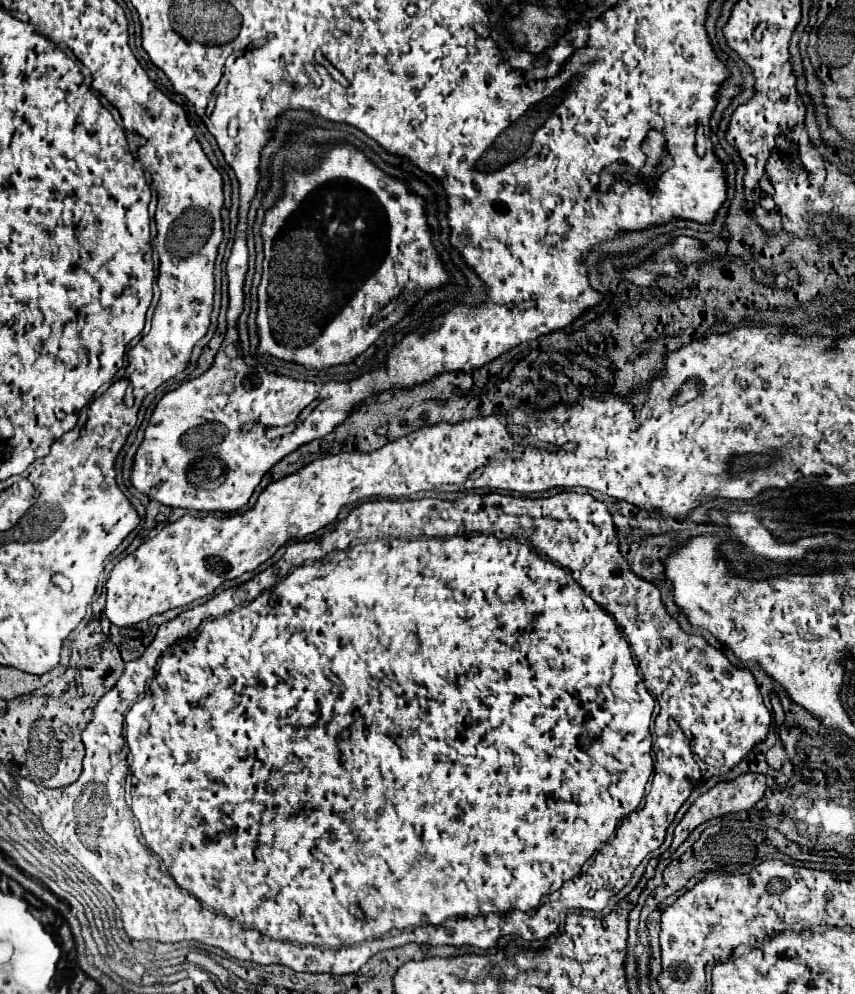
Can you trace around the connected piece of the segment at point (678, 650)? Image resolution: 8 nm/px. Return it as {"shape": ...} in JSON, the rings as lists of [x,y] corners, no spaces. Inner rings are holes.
{"shape":[[[560,492],[560,494],[556,494],[556,496],[550,496],[550,498],[516,498],[516,496],[506,496],[506,494],[486,494],[486,496],[478,496],[478,494],[466,494],[466,496],[462,496],[462,498],[458,498],[458,500],[474,500],[474,502],[478,502],[478,500],[480,500],[480,504],[432,504],[432,506],[424,506],[424,508],[414,508],[414,502],[416,502],[416,504],[420,504],[420,502],[418,502],[418,500],[374,500],[374,502],[372,502],[372,500],[370,500],[370,502],[362,502],[362,504],[360,504],[360,506],[356,506],[356,508],[354,508],[354,510],[350,510],[350,514],[348,514],[348,516],[346,516],[346,518],[344,518],[344,520],[340,520],[340,522],[338,522],[338,524],[336,524],[336,528],[334,528],[334,532],[328,532],[328,534],[324,534],[324,536],[322,536],[322,538],[320,538],[320,540],[318,540],[318,542],[314,542],[314,540],[310,540],[310,542],[294,542],[294,544],[288,544],[288,548],[286,548],[286,552],[284,552],[284,556],[282,556],[282,558],[280,558],[280,560],[278,560],[278,562],[276,562],[276,564],[274,564],[274,566],[270,566],[270,568],[266,568],[266,570],[268,570],[268,576],[270,576],[270,574],[274,574],[274,582],[270,582],[270,580],[268,580],[268,578],[266,578],[266,574],[262,574],[262,576],[258,576],[258,588],[256,588],[256,584],[254,584],[254,586],[250,586],[250,584],[242,584],[242,586],[240,586],[240,590],[244,590],[244,592],[246,592],[246,600],[248,600],[248,602],[250,602],[250,600],[252,600],[252,602],[250,602],[250,604],[246,604],[246,606],[242,606],[242,608],[238,608],[238,610],[234,610],[234,608],[236,608],[236,600],[234,600],[234,592],[236,592],[236,590],[226,590],[226,592],[222,592],[222,594],[218,594],[218,596],[214,596],[214,598],[212,598],[212,600],[208,600],[208,602],[204,602],[204,604],[200,604],[200,606],[194,606],[194,608],[190,608],[190,610],[186,610],[186,612],[180,612],[180,614],[178,614],[178,616],[176,616],[176,618],[174,618],[174,620],[182,620],[182,624],[184,624],[184,628],[182,628],[182,630],[184,630],[184,632],[190,632],[190,630],[192,630],[192,632],[194,632],[194,630],[196,630],[196,622],[198,622],[198,628],[202,628],[202,624],[206,624],[206,620],[212,620],[212,622],[208,622],[208,624],[206,624],[206,626],[204,626],[204,630],[202,630],[202,632],[198,632],[198,634],[194,634],[194,636],[190,636],[190,638],[186,638],[186,640],[184,640],[184,642],[182,642],[182,644],[176,644],[176,646],[174,646],[174,648],[168,648],[168,646],[172,646],[172,644],[170,644],[170,628],[172,628],[172,622],[166,622],[166,624],[162,624],[162,626],[160,626],[160,628],[158,628],[158,634],[156,634],[156,638],[154,638],[154,640],[152,640],[152,644],[150,644],[150,646],[148,646],[148,648],[146,648],[146,652],[144,652],[144,656],[142,656],[142,658],[138,658],[138,660],[134,660],[134,662],[130,662],[130,664],[126,664],[126,670],[124,670],[124,674],[122,674],[122,678],[120,678],[120,680],[118,680],[118,684],[116,684],[116,686],[114,686],[114,690],[110,690],[110,692],[106,692],[106,694],[104,694],[104,696],[102,696],[102,700],[100,700],[100,702],[98,702],[98,706],[96,706],[96,710],[94,710],[94,718],[92,718],[92,722],[90,722],[90,724],[88,724],[88,726],[86,726],[86,730],[84,730],[84,732],[82,732],[82,742],[84,742],[84,746],[86,746],[86,758],[84,758],[84,770],[82,770],[82,774],[80,774],[80,778],[78,778],[78,780],[76,780],[76,782],[74,782],[74,784],[72,784],[72,786],[66,786],[66,788],[58,788],[58,790],[50,790],[50,788],[38,788],[38,784],[34,784],[34,782],[32,782],[32,780],[26,780],[26,778],[18,778],[18,776],[10,776],[10,774],[6,774],[6,780],[4,780],[4,782],[6,782],[6,784],[8,784],[8,778],[10,778],[10,792],[12,792],[12,794],[14,794],[14,796],[18,796],[18,798],[20,798],[20,802],[22,802],[22,804],[24,804],[24,806],[26,806],[26,810],[28,810],[28,812],[32,812],[32,814],[34,814],[34,816],[36,816],[36,818],[38,818],[38,820],[40,820],[40,824],[42,824],[42,828],[44,828],[44,832],[46,832],[46,834],[48,834],[48,836],[50,836],[50,838],[52,838],[52,840],[54,840],[54,842],[56,842],[56,846],[58,846],[58,848],[62,848],[62,850],[66,850],[66,852],[68,852],[68,854],[72,854],[72,856],[74,856],[74,858],[76,858],[76,860],[78,860],[78,862],[80,862],[80,864],[82,864],[82,868],[84,868],[84,870],[86,870],[86,872],[88,872],[88,874],[90,874],[90,876],[92,876],[92,878],[96,878],[96,880],[98,880],[98,882],[100,882],[100,884],[102,884],[102,886],[104,886],[104,888],[106,888],[106,890],[108,890],[108,894],[110,894],[110,896],[112,896],[112,898],[114,898],[114,904],[116,904],[116,906],[118,906],[118,910],[120,910],[120,918],[122,918],[122,925],[119,925],[119,926],[118,926],[118,927],[117,927],[117,928],[118,928],[118,930],[121,930],[121,931],[122,931],[122,930],[123,930],[123,926],[124,926],[124,932],[126,932],[126,934],[128,934],[128,936],[130,936],[130,938],[134,938],[134,940],[158,940],[158,942],[180,942],[180,940],[198,940],[198,942],[204,942],[204,944],[208,944],[208,946],[214,946],[214,948],[220,948],[220,950],[224,950],[224,952],[226,952],[226,954],[228,954],[228,956],[230,956],[230,958],[238,958],[238,960],[248,960],[248,962],[256,962],[256,964],[284,964],[284,966],[288,966],[288,968],[292,968],[292,970],[296,970],[296,972],[312,972],[312,974],[320,974],[320,972],[328,972],[328,974],[338,974],[338,976],[342,976],[342,974],[352,974],[352,972],[358,972],[358,968],[360,968],[360,966],[362,966],[362,964],[366,964],[366,960],[370,960],[370,956],[374,956],[374,954],[377,954],[377,953],[378,953],[378,952],[380,952],[380,951],[382,951],[382,950],[386,950],[386,949],[392,949],[392,948],[396,948],[396,946],[402,946],[402,944],[408,944],[408,943],[414,943],[414,942],[415,942],[415,943],[416,943],[416,944],[422,944],[422,945],[424,945],[424,944],[425,944],[425,945],[430,945],[430,946],[436,946],[436,945],[450,945],[450,946],[455,946],[455,947],[456,947],[456,948],[458,948],[458,946],[462,946],[462,944],[468,944],[468,946],[476,946],[476,948],[482,948],[482,950],[486,950],[486,948],[490,948],[490,946],[494,946],[494,944],[496,944],[496,940],[498,940],[498,938],[500,938],[500,936],[506,936],[506,934],[516,934],[516,936],[522,936],[522,938],[526,938],[526,940],[536,940],[536,938],[548,938],[548,936],[550,936],[550,934],[552,934],[552,932],[556,932],[556,931],[557,931],[557,930],[558,930],[558,927],[559,927],[559,923],[557,923],[557,922],[556,922],[556,920],[557,920],[557,917],[556,917],[556,912],[552,912],[552,914],[550,914],[550,904],[547,904],[547,903],[546,903],[546,904],[543,904],[543,905],[540,905],[540,906],[539,906],[539,907],[538,907],[538,908],[537,908],[537,910],[532,910],[532,908],[536,908],[536,906],[538,906],[538,902],[540,902],[540,900],[542,900],[542,896],[544,896],[544,894],[550,894],[550,892],[552,892],[552,888],[554,888],[554,890],[558,890],[558,888],[560,888],[560,886],[561,886],[561,888],[560,888],[560,890],[559,890],[559,892],[560,892],[560,893],[561,893],[561,895],[560,895],[560,898],[559,898],[559,900],[561,900],[561,901],[562,901],[562,902],[563,902],[563,903],[564,903],[564,905],[565,905],[565,906],[566,906],[566,908],[576,908],[576,909],[587,909],[587,910],[592,910],[592,911],[596,911],[596,912],[600,912],[600,911],[602,911],[602,910],[604,910],[604,908],[606,908],[606,904],[608,904],[608,902],[610,902],[610,898],[612,898],[612,896],[614,896],[614,894],[618,894],[618,892],[620,892],[620,890],[622,890],[622,888],[624,888],[624,886],[626,886],[626,884],[628,884],[628,880],[630,880],[630,876],[632,876],[632,872],[634,872],[634,868],[636,868],[636,866],[638,866],[638,864],[640,864],[640,862],[642,862],[642,860],[644,860],[644,858],[646,858],[646,856],[648,856],[648,854],[650,854],[650,852],[654,852],[654,850],[656,850],[656,848],[660,848],[660,846],[662,846],[662,842],[664,842],[664,834],[666,834],[666,828],[668,828],[668,826],[670,826],[670,822],[672,822],[672,820],[674,820],[674,816],[676,816],[676,812],[678,812],[678,810],[680,810],[680,806],[682,806],[682,804],[684,804],[684,802],[686,802],[686,798],[688,798],[688,796],[690,796],[690,792],[692,792],[692,790],[694,790],[694,786],[696,786],[696,784],[700,784],[700,782],[702,782],[702,780],[706,780],[706,778],[710,778],[710,776],[720,776],[720,774],[726,774],[726,772],[728,772],[728,770],[732,770],[732,768],[734,768],[734,766],[736,766],[736,764],[740,764],[740,762],[742,762],[742,760],[744,760],[744,758],[746,758],[746,756],[748,756],[748,754],[750,754],[750,752],[752,752],[752,750],[754,750],[754,746],[756,746],[756,744],[760,744],[760,742],[764,742],[764,740],[766,740],[766,736],[768,736],[768,730],[770,730],[770,722],[772,722],[772,714],[770,714],[770,710],[768,710],[768,708],[766,708],[766,706],[764,706],[764,702],[762,702],[762,696],[760,696],[760,692],[758,692],[758,684],[756,684],[756,680],[754,680],[754,676],[752,676],[752,672],[750,672],[750,670],[748,670],[748,668],[736,668],[736,666],[732,666],[732,664],[730,664],[730,660],[728,660],[728,658],[726,658],[726,656],[724,656],[724,652],[722,652],[722,650],[718,650],[718,648],[714,648],[714,646],[710,646],[710,644],[708,644],[708,642],[706,642],[706,640],[704,640],[704,638],[702,638],[702,636],[694,636],[694,634],[688,634],[688,632],[684,632],[684,630],[682,630],[682,628],[680,628],[680,624],[678,624],[678,620],[674,620],[674,618],[672,618],[672,616],[670,616],[670,614],[668,614],[668,612],[666,612],[666,608],[664,608],[664,604],[662,604],[662,598],[660,598],[660,590],[658,590],[658,588],[656,588],[656,586],[654,586],[654,584],[650,584],[650,582],[646,582],[646,580],[642,580],[642,578],[638,578],[638,576],[636,576],[636,574],[634,574],[634,572],[632,572],[632,570],[630,570],[630,566],[628,566],[628,562],[626,562],[626,560],[624,560],[624,558],[622,558],[622,554],[620,554],[620,548],[618,548],[618,534],[616,534],[616,526],[614,526],[614,522],[612,522],[612,516],[610,516],[610,512],[608,512],[608,508],[606,508],[606,504],[602,504],[602,502],[598,502],[598,500],[594,500],[594,498],[592,498],[592,496],[590,496],[590,494],[578,494],[578,492]],[[502,534],[504,534],[504,536],[508,536],[508,538],[506,538],[506,540],[500,540],[500,538],[496,538],[496,536],[502,536]],[[260,604],[264,604],[264,608],[262,608],[262,612],[258,612],[258,606],[260,606]],[[612,616],[614,616],[614,620],[616,620],[616,624],[618,624],[618,626],[620,626],[620,628],[622,628],[622,630],[624,630],[624,634],[626,634],[626,638],[628,638],[628,642],[630,642],[630,644],[628,644],[628,642],[626,642],[626,638],[624,638],[624,636],[622,636],[622,632],[620,632],[620,628],[618,628],[618,626],[616,626],[616,624],[614,624],[614,620],[612,620]],[[630,646],[632,646],[632,652],[634,652],[634,656],[636,656],[636,660],[638,660],[638,666],[640,666],[640,670],[642,670],[642,674],[644,674],[644,684],[646,684],[646,686],[644,686],[644,684],[642,684],[642,678],[640,678],[640,676],[638,676],[638,670],[636,670],[636,664],[634,664],[634,660],[632,660],[632,652],[630,652]],[[646,688],[648,688],[648,692],[650,692],[650,694],[652,694],[652,696],[654,696],[654,698],[656,698],[656,700],[658,700],[658,704],[660,704],[660,714],[658,714],[658,718],[656,718],[656,722],[654,722],[654,724],[656,724],[656,726],[654,726],[654,728],[656,728],[656,740],[654,740],[654,762],[652,762],[652,756],[650,756],[650,750],[652,750],[652,734],[650,734],[650,716],[652,716],[652,708],[654,708],[654,698],[652,698],[652,696],[650,696],[650,694],[648,694],[648,692],[646,692]],[[124,716],[126,716],[126,724],[128,724],[128,726],[126,726],[126,738],[128,738],[128,746],[126,746],[126,740],[124,740],[124,736],[122,736],[122,726],[124,726]],[[128,747],[129,747],[129,750],[130,750],[130,752],[131,752],[131,754],[132,754],[132,756],[134,756],[134,764],[132,764],[132,766],[131,766],[131,767],[130,767],[130,772],[131,772],[131,774],[132,774],[132,810],[131,810],[131,808],[128,808],[128,806],[126,806],[126,800],[125,800],[125,784],[126,784],[126,772],[128,772],[128,762],[126,762],[126,756],[128,756]],[[710,750],[722,750],[722,752],[724,752],[724,766],[722,766],[722,768],[710,768],[710,766],[708,766],[708,764],[706,764],[706,762],[704,762],[704,758],[706,758],[706,754],[708,754],[708,752],[710,752]],[[652,764],[654,764],[654,776],[652,776],[652,786],[650,786],[650,792],[648,792],[648,794],[646,794],[646,802],[644,802],[644,806],[642,806],[642,808],[640,808],[640,810],[636,810],[636,808],[638,808],[638,804],[640,804],[640,800],[642,800],[642,796],[644,796],[644,788],[646,788],[646,782],[648,782],[648,778],[650,778],[650,774],[652,774]],[[134,816],[136,816],[136,818],[138,818],[138,822],[140,822],[140,828],[142,828],[142,836],[144,836],[144,840],[146,840],[146,846],[148,846],[148,848],[150,848],[150,850],[152,850],[152,852],[156,852],[156,855],[153,855],[153,856],[152,856],[152,854],[150,854],[150,850],[148,850],[148,848],[146,848],[146,846],[144,846],[144,844],[142,844],[142,840],[140,840],[140,838],[138,838],[138,834],[136,834],[136,824],[134,824]],[[596,852],[598,852],[598,853],[597,853],[597,855],[596,855],[596,858],[594,858],[594,862],[592,862],[592,864],[590,864],[590,866],[588,866],[588,870],[586,870],[586,872],[584,872],[584,873],[581,873],[581,874],[578,874],[578,872],[580,872],[580,868],[582,868],[582,866],[584,866],[584,862],[586,862],[586,860],[588,860],[588,858],[592,858],[592,856],[594,856],[594,854],[596,854]]]}

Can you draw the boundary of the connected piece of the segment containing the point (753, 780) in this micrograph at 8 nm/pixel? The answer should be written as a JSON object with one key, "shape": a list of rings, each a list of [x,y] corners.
{"shape":[[[742,774],[730,782],[720,782],[716,784],[712,790],[708,790],[704,796],[700,796],[692,806],[690,810],[684,814],[684,818],[680,820],[680,824],[676,826],[676,832],[674,832],[674,842],[672,846],[666,850],[666,856],[670,856],[688,836],[690,832],[700,826],[702,822],[708,822],[712,818],[718,818],[718,816],[724,816],[724,814],[730,814],[730,812],[742,812],[742,810],[750,810],[754,808],[754,804],[764,796],[766,792],[766,778],[762,774]]]}

